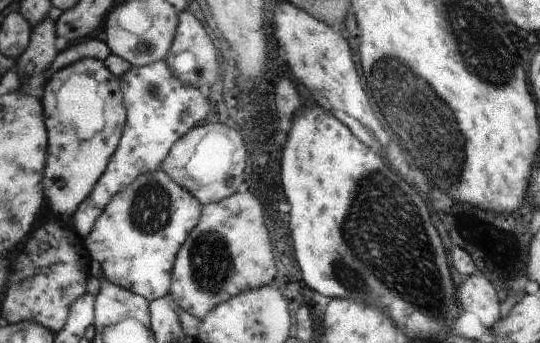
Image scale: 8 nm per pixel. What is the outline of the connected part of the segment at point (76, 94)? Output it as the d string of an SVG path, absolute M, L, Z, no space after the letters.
M79 59L76 63L55 71L43 90L40 100L47 129L48 147L42 175L42 195L46 195L46 203L56 218L70 222L80 203L92 193L96 182L102 173L105 173L124 131L127 111L119 78L110 73L105 61L99 59Z

